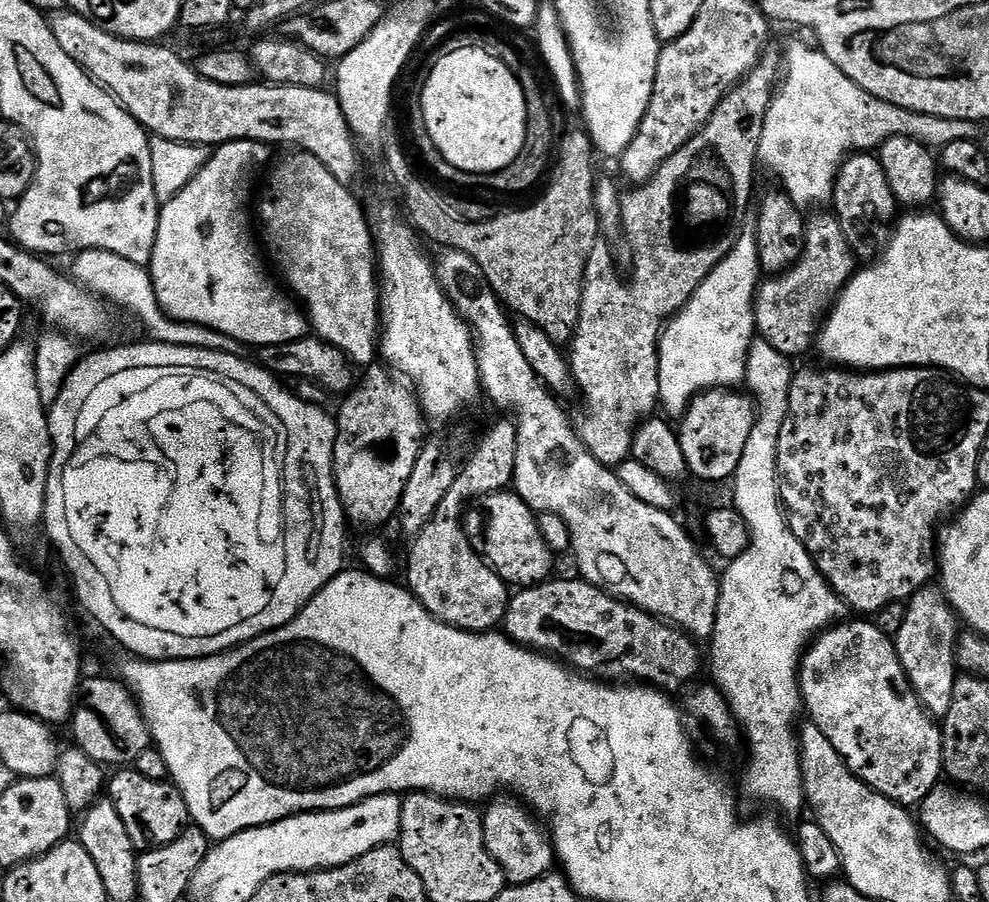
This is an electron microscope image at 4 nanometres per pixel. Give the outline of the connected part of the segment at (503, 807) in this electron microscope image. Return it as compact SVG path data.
M515 799L491 801L487 812L481 815L483 822L483 842L487 852L498 862L503 870L504 879L509 885L524 885L547 875L555 865L555 848L551 837L541 828L540 823L531 813Z

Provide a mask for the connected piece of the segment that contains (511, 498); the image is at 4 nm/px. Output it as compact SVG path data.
M512 490L485 496L478 506L467 513L468 536L477 554L483 556L509 586L531 588L533 584L541 583L553 575L554 553L546 546L536 518L537 513Z

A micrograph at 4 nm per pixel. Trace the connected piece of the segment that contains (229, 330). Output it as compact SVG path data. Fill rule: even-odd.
M239 140L219 145L194 179L177 196L163 201L150 265L158 302L168 315L175 320L183 320L185 324L201 324L204 328L212 328L228 337L229 341L241 340L244 344L255 346L294 342L310 332L308 318L301 305L279 283L276 285L272 281L268 273L269 265L258 247L257 237L255 240L248 233L248 227L254 224L253 217L252 220L248 217L248 203L254 200L252 183L260 171L263 173L269 167L268 152L269 145L257 140Z

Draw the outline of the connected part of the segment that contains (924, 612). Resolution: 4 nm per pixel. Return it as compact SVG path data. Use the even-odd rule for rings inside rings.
M936 586L918 590L905 608L908 609L900 620L900 629L894 632L896 653L924 709L933 718L943 718L950 714L950 702L954 702L954 682L958 675L956 637L962 631L961 621L943 591Z

